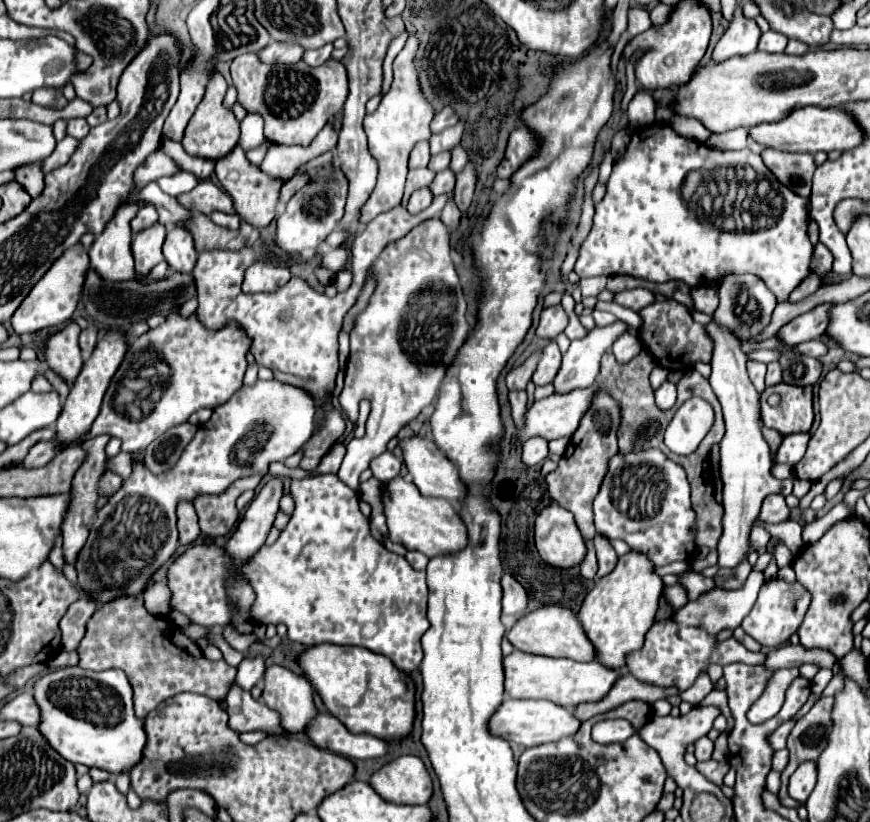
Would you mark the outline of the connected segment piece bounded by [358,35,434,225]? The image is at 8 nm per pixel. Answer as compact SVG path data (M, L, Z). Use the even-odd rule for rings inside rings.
M415 35L408 37L404 48L393 63L393 82L390 91L382 97L382 103L378 105L378 109L372 115L366 115L364 119L364 131L368 135L368 149L370 149L370 155L378 161L378 183L372 195L368 197L366 205L362 207L362 213L358 215L360 225L366 225L374 217L378 217L378 213L384 213L400 205L404 181L408 173L408 167L406 167L408 155L418 141L430 139L430 121L434 117L434 111L422 95L418 73L414 66L418 45L419 41Z

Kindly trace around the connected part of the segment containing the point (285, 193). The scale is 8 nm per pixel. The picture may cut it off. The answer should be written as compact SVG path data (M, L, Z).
M304 173L304 175L294 175L284 187L282 187L282 195L280 195L280 203L284 205L284 203L288 203L290 199L292 199L292 195L296 193L296 191L300 191L302 189L302 185L306 183L306 181L310 181L310 173Z

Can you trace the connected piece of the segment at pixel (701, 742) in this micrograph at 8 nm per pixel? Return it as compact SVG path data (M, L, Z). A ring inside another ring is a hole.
M702 737L696 741L696 759L698 761L710 761L714 751L714 743L708 737Z

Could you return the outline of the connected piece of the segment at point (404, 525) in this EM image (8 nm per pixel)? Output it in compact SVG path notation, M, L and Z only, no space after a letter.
M398 475L392 481L388 481L384 485L382 503L392 543L400 543L408 551L420 551L426 557L452 555L466 547L468 533L456 507L446 499L424 497L422 493L418 493L418 487L410 479Z

